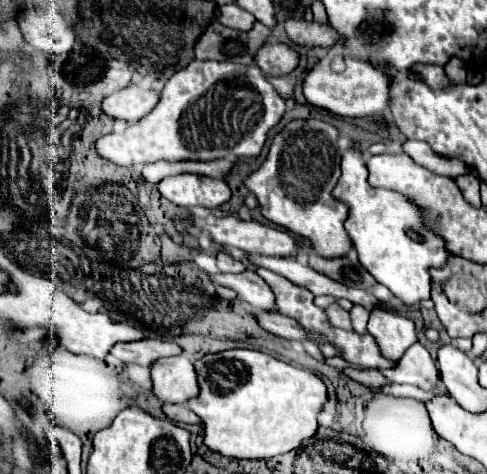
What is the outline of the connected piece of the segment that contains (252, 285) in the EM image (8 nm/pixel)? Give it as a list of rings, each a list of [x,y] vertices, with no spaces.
[[[246,270],[242,274],[216,274],[212,276],[212,280],[216,284],[236,290],[244,302],[256,308],[256,314],[278,312],[274,302],[274,292],[270,290],[270,286],[266,286],[266,282],[254,270]]]

